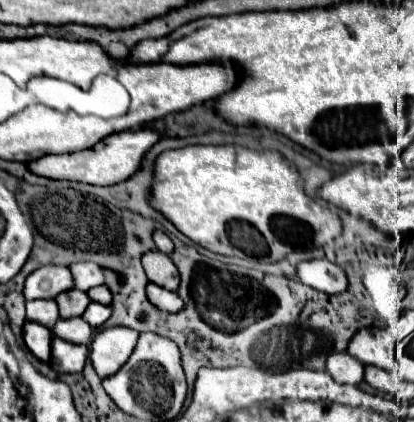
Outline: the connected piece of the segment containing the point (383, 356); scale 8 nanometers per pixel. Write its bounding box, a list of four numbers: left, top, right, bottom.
[347,328,397,372]

